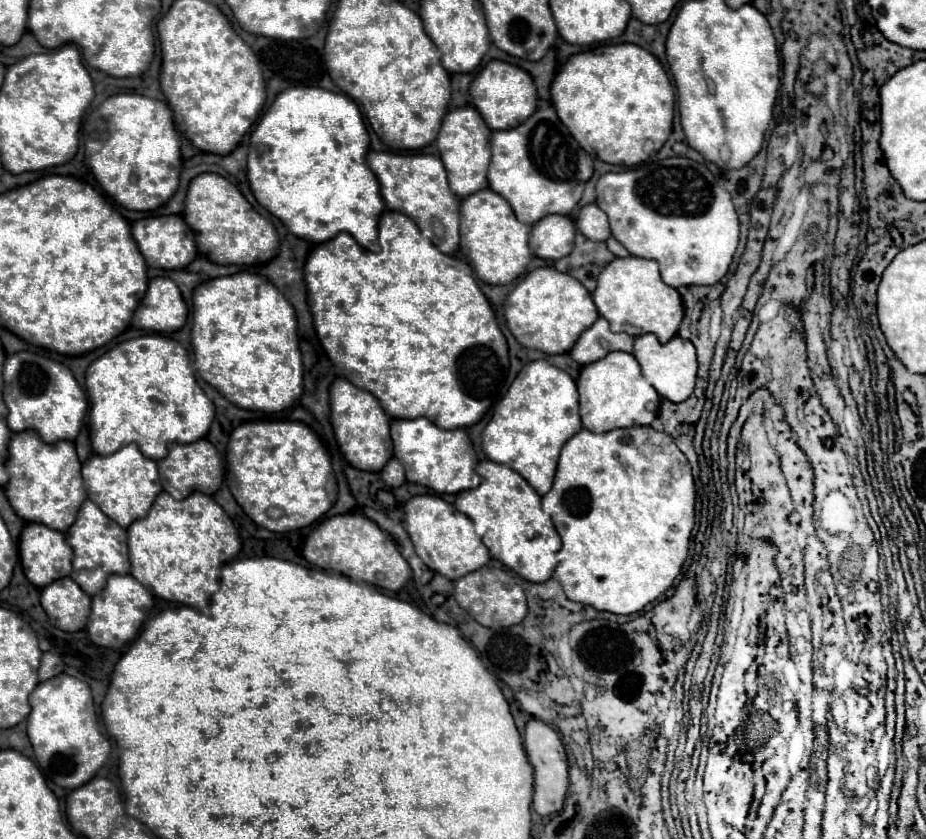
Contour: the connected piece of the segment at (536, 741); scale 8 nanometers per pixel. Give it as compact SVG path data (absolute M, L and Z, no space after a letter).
M529 720L523 736L523 746L527 752L529 762L533 764L535 770L535 794L533 794L533 808L541 816L555 814L563 808L565 794L569 788L569 762L565 756L565 748L561 744L559 734L545 722L541 720Z

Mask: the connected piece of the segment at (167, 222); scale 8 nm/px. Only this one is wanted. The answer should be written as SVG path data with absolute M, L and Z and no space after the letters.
M151 216L137 220L132 224L131 233L141 254L145 256L145 262L151 268L163 268L163 270L187 268L197 256L193 230L189 230L189 226L181 216Z

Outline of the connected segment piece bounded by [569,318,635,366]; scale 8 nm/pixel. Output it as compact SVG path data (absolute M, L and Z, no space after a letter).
M599 318L589 330L581 334L581 338L577 340L577 344L569 354L577 364L585 366L605 358L609 352L615 352L615 350L631 352L633 342L635 342L633 336L625 332L619 332L619 334L611 332L609 322L605 318Z

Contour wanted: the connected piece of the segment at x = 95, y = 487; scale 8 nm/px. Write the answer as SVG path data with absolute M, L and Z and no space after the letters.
M129 442L115 454L97 454L93 450L91 458L83 464L83 480L87 488L87 498L95 502L109 518L119 526L127 528L131 522L145 518L155 496L161 492L161 480L157 472L157 462L143 456L135 442Z

